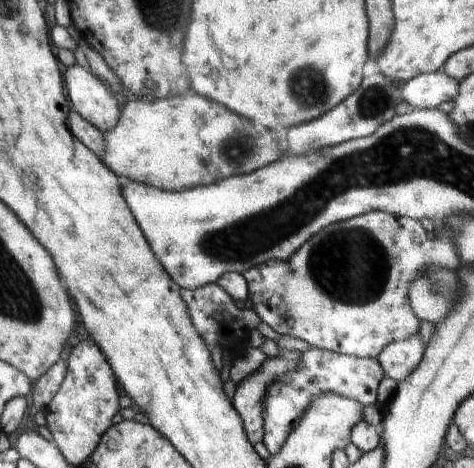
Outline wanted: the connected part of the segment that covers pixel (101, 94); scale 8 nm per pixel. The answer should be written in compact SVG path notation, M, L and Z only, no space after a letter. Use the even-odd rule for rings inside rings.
M76 64L66 70L64 83L67 83L68 99L80 117L103 133L118 125L118 101L96 75Z

